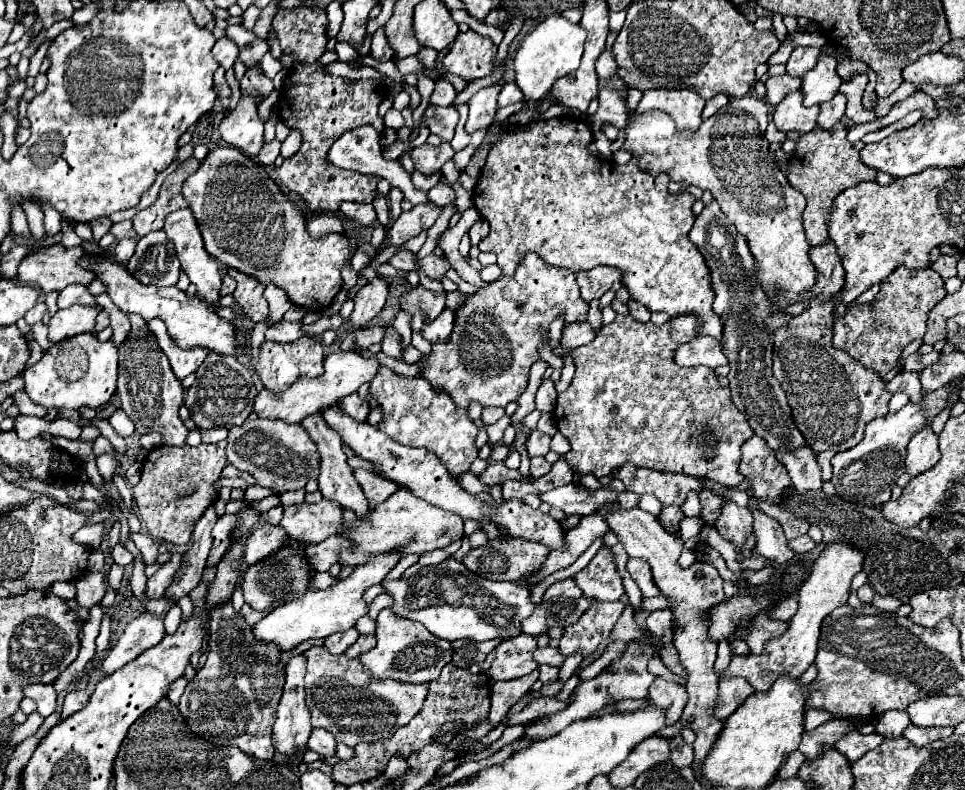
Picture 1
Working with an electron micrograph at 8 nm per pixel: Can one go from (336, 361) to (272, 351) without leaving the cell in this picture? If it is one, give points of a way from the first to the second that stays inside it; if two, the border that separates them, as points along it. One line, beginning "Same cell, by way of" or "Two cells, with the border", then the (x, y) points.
Two cells, with the border (264, 389), (270, 390), (275, 394), (280, 394), (286, 392), (297, 380), (313, 379), (322, 376), (325, 373), (324, 357), (326, 352)

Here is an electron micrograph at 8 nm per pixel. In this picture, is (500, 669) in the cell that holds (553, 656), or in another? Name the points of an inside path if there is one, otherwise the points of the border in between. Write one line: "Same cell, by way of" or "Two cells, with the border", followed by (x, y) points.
Two cells, with the border (538, 647), (533, 652), (533, 658), (536, 660), (536, 663), (538, 665)

